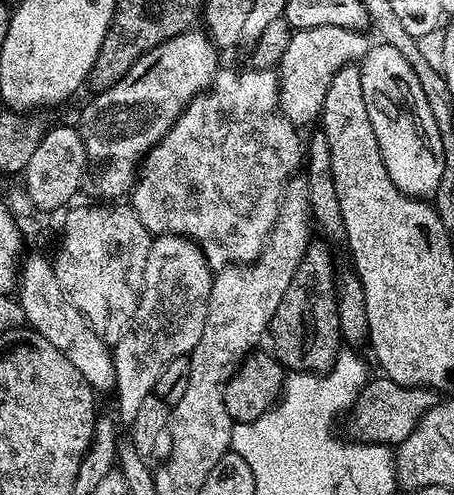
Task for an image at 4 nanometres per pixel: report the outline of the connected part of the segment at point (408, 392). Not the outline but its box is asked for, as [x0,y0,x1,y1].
[350,377,438,445]

